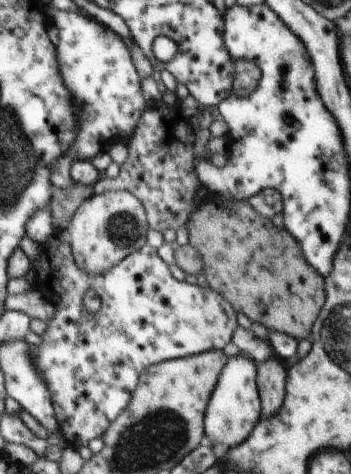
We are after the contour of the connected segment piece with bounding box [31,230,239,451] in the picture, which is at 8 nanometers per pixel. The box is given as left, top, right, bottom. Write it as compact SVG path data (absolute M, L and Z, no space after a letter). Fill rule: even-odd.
M67 230L52 235L47 243L40 245L39 251L36 261L40 261L40 266L34 286L50 297L56 313L48 322L46 333L41 336L42 344L31 345L31 355L49 388L58 429L77 451L82 446L88 446L93 438L102 437L110 423L124 412L130 404L139 376L147 367L204 351L223 350L239 326L237 311L224 296L211 288L178 281L170 273L169 264L160 258L152 245L146 244L138 251L131 252L102 275L93 275L78 268ZM88 290L94 290L101 300L100 309L95 314L84 307L84 296Z

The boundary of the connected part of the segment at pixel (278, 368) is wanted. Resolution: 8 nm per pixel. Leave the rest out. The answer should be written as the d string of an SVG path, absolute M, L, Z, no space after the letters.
M275 357L257 363L257 387L262 418L276 414L282 406L286 381L287 371Z

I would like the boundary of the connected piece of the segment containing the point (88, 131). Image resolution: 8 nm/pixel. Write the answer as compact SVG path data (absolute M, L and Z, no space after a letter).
M54 9L51 22L52 35L57 48L57 59L63 83L73 96L75 102L75 115L79 121L77 139L73 148L66 151L59 161L51 168L51 184L61 189L70 189L74 186L74 180L69 170L76 160L91 160L96 154L109 148L124 136L130 136L137 127L142 113L148 106L141 91L141 76L134 66L131 52L120 35L109 27L97 21L93 16L84 16L79 13Z

